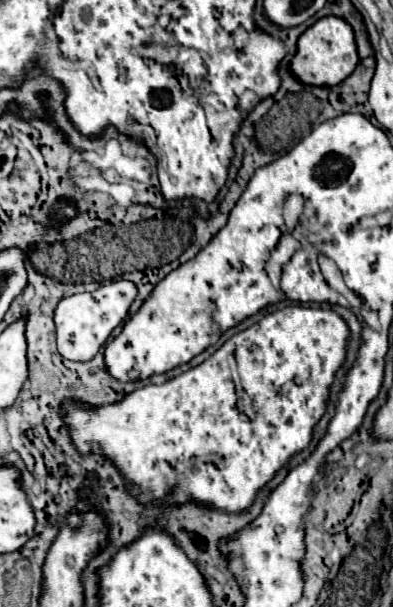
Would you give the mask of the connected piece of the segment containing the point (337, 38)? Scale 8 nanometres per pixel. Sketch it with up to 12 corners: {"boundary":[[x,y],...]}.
{"boundary":[[335,16],[309,26],[289,64],[295,80],[337,86],[359,58]]}

